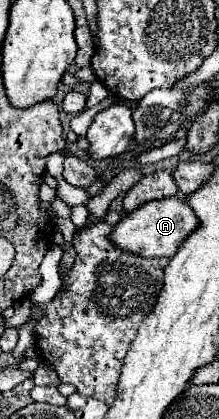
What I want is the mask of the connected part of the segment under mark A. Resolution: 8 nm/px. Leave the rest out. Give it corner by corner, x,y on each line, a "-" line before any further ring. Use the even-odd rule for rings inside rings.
165,197
165,199
157,199
151,203
145,203
143,207
135,209
133,213
123,213
121,221
113,227
113,231
109,233
109,241
131,253
131,255
139,255
139,257
173,257
177,247
181,245
181,241
199,225
197,215
193,213
193,209
177,197

